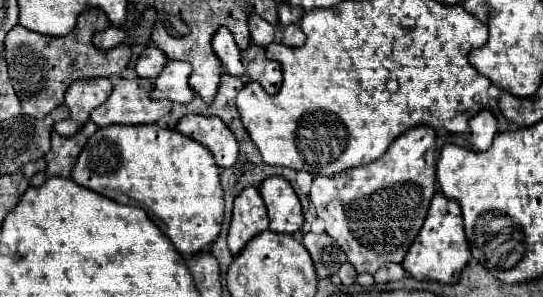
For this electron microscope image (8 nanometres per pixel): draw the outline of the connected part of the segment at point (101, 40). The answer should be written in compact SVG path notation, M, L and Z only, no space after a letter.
M110 26L108 30L104 30L104 32L98 32L96 36L94 36L94 46L96 48L102 48L102 50L110 50L110 48L116 48L118 44L122 44L124 42L124 30L122 28L114 28L114 26Z

